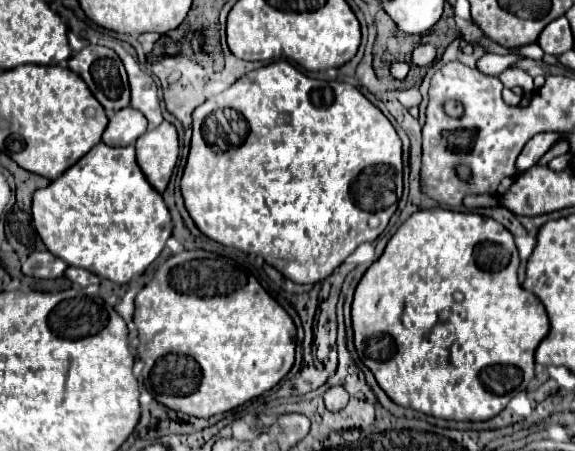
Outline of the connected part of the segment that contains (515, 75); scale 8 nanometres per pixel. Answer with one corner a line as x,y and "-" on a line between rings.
505,70
499,74
499,80
503,82
505,88
513,88
513,86
521,86
525,96
529,96
533,92
533,78
523,72
523,70

